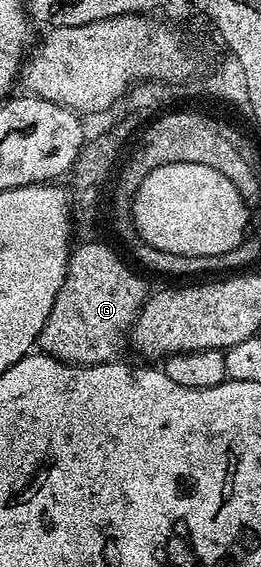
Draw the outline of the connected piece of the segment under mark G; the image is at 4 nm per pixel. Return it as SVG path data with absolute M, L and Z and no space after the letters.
M83 241L87 243L83 243L74 248L70 252L69 258L67 260L67 272L65 273L65 279L63 284L61 285L59 292L57 293L57 297L53 301L53 309L49 313L49 317L45 321L45 325L41 329L41 333L39 334L39 341L37 344L38 350L42 352L44 355L51 355L55 359L58 359L61 363L73 363L76 365L82 365L88 367L89 365L93 365L94 363L110 363L112 361L118 360L120 358L119 355L123 351L123 346L128 346L129 343L129 332L132 327L135 325L135 319L139 315L139 311L143 307L144 303L147 302L149 298L149 290L147 291L147 287L143 284L143 279L138 275L140 272L136 270L134 266L126 258L122 259L121 256L118 255L117 252L114 251L113 248L110 247L107 243L91 243L95 241Z

